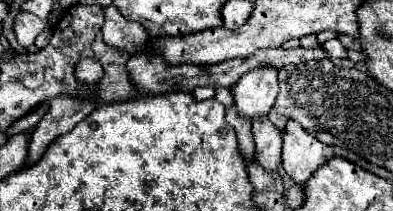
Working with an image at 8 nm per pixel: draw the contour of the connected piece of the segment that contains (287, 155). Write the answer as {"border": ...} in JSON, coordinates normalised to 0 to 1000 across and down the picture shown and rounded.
{"border":[[[728,578],[718,616],[718,796],[753,872],[774,872],[845,739],[845,692],[804,664],[758,578]]]}

